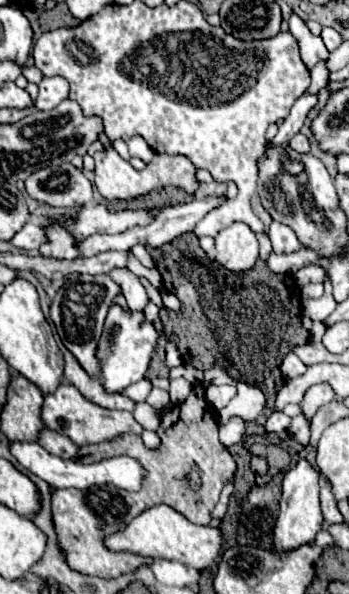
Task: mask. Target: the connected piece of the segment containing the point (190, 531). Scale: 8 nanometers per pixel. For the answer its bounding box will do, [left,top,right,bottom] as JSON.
[104,504,222,570]

